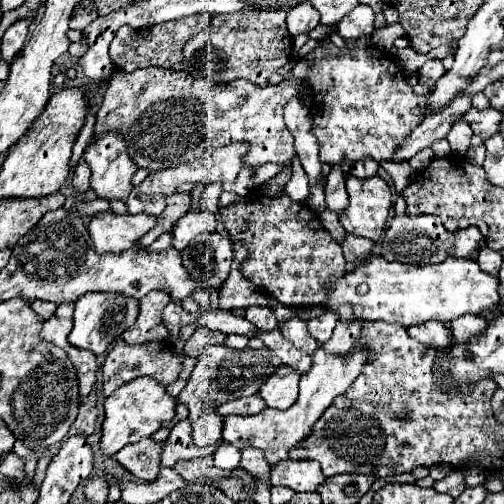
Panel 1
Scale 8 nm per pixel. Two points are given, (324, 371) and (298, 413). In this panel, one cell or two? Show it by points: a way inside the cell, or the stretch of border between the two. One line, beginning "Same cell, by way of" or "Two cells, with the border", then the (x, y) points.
Same cell, by way of (304, 400)

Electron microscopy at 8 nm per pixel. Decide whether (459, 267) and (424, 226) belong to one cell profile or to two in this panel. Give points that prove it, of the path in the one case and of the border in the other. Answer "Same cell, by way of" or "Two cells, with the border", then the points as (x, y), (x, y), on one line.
Two cells, with the border (381, 255), (388, 261), (417, 266), (440, 264), (448, 257), (475, 258)

